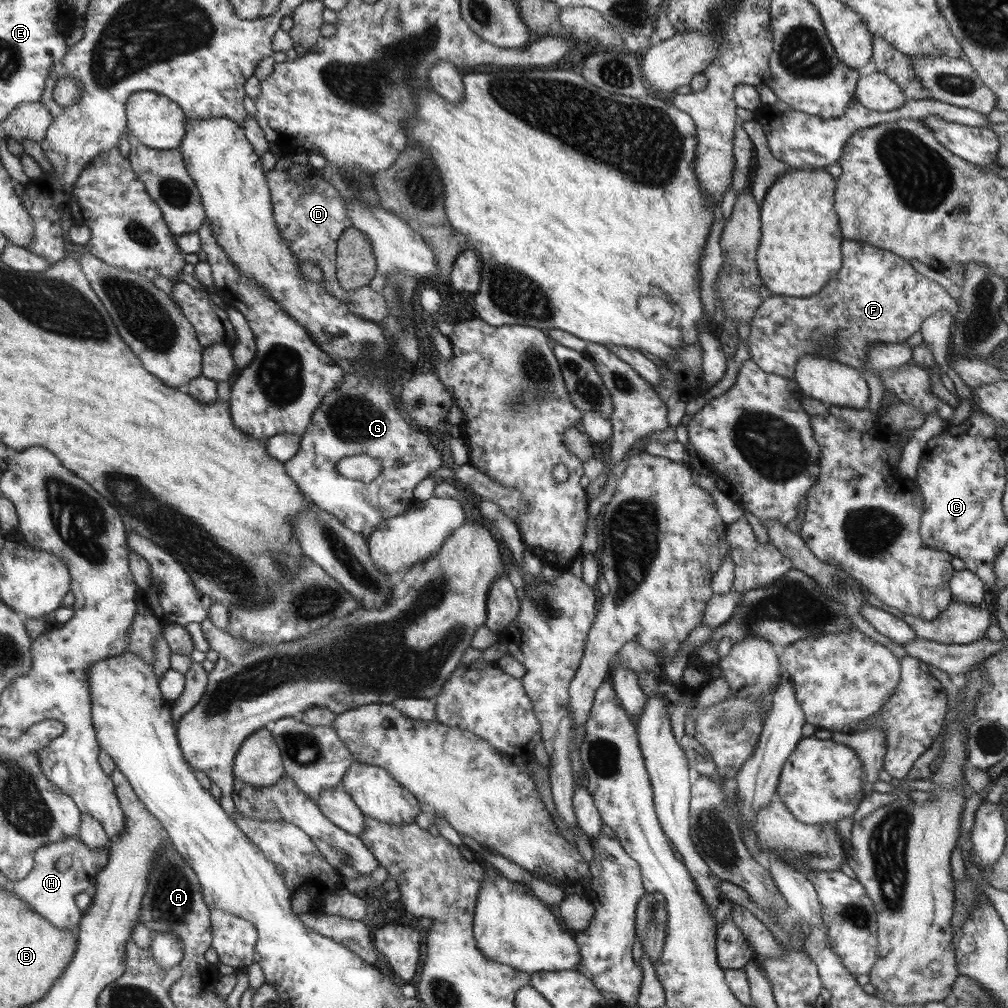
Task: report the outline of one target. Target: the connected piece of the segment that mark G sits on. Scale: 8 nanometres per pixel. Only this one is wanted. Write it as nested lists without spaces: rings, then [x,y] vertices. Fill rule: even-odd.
[[[359,367],[356,368],[356,372],[347,373],[346,378],[344,379],[344,385],[342,387],[336,389],[336,391],[331,391],[328,393],[327,397],[323,400],[323,403],[319,406],[318,410],[314,414],[314,418],[312,419],[311,426],[308,427],[307,434],[301,436],[301,447],[298,452],[295,454],[294,458],[290,459],[286,464],[287,472],[291,475],[292,480],[295,481],[299,488],[303,491],[303,495],[309,499],[312,503],[314,503],[317,507],[320,507],[322,510],[327,510],[330,514],[336,515],[338,520],[346,526],[352,532],[356,532],[356,534],[360,534],[363,537],[367,537],[371,535],[372,532],[376,532],[379,530],[381,524],[386,522],[387,519],[391,519],[395,516],[400,516],[404,511],[410,509],[412,505],[412,499],[414,496],[414,488],[416,488],[417,484],[420,484],[424,478],[428,477],[430,473],[433,473],[434,470],[443,466],[444,462],[442,461],[442,454],[438,451],[432,443],[430,443],[430,437],[428,437],[427,432],[420,432],[420,430],[416,430],[412,424],[408,424],[400,414],[398,414],[398,406],[396,406],[396,398],[392,398],[390,396],[390,390],[392,390],[392,382],[384,382],[384,380],[380,380],[378,376],[374,376],[374,374],[366,374],[366,376],[370,376],[370,378],[374,378],[372,382],[360,382]],[[359,454],[372,454],[373,456],[381,457],[381,464],[383,467],[381,468],[380,474],[376,477],[376,480],[372,482],[364,482],[358,480],[351,480],[347,477],[344,477],[342,473],[338,471],[338,462],[344,458],[348,458],[354,455]]]

